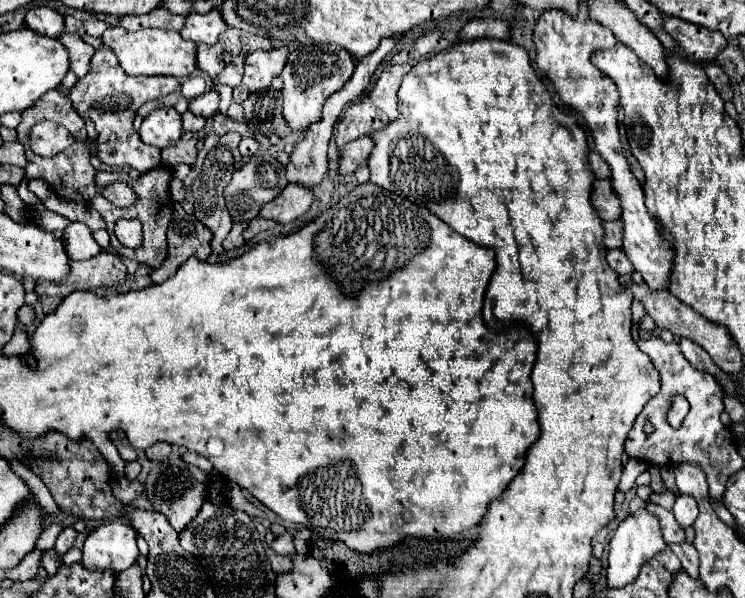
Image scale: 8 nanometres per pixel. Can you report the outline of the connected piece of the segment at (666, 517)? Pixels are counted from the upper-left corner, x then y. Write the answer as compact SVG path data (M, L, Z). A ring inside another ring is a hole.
M646 502L646 510L652 512L660 520L662 536L664 536L664 540L668 544L672 544L672 542L684 542L684 530L676 522L676 518L674 518L674 514L670 510L666 510L666 508L662 508L662 506L654 504L654 502Z

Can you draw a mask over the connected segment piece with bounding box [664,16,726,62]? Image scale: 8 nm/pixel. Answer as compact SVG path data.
M664 16L664 30L682 46L686 56L692 56L696 62L712 62L716 52L726 44L726 38L720 36L720 32L688 24L676 16Z

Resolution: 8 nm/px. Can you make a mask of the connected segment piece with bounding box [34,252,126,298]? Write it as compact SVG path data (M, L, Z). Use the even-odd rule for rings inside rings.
M100 252L84 262L70 262L70 272L60 282L38 280L34 292L38 296L66 298L72 290L94 290L100 286L114 286L126 278L126 266L118 254Z

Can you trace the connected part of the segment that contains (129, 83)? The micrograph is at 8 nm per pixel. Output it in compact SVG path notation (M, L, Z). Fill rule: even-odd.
M102 46L94 52L88 74L84 78L78 78L78 82L74 84L70 100L82 120L90 120L96 126L98 138L92 140L92 152L96 150L100 162L108 164L114 170L134 168L144 174L160 164L160 150L142 144L138 132L132 126L134 116L142 104L146 104L148 100L168 96L178 86L180 82L170 76L128 76L120 68L114 52L108 46Z

